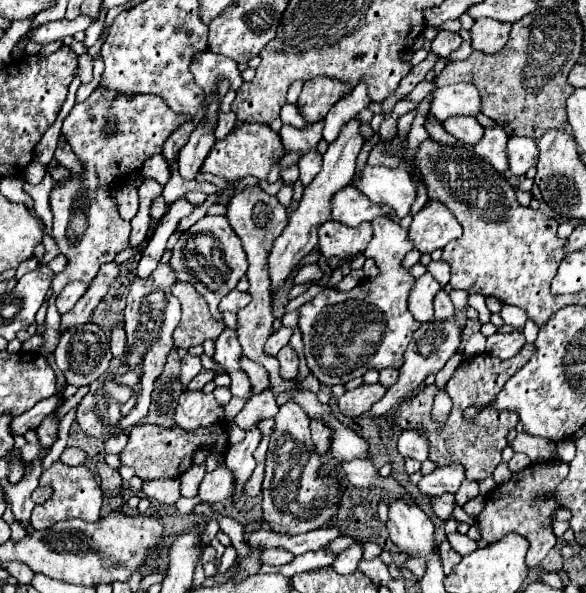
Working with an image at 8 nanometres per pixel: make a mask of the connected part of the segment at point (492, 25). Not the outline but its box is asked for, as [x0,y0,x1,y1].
[470,18,512,54]

